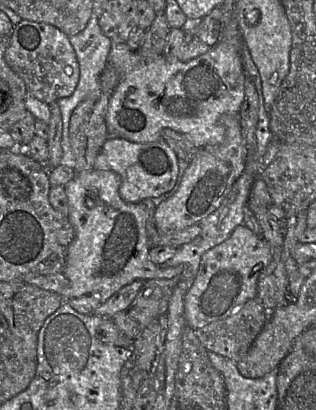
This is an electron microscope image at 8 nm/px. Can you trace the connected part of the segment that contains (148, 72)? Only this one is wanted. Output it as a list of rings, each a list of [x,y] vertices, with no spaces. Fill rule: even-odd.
[[[237,33],[237,38],[220,38],[209,51],[189,61],[166,57],[164,54],[152,61],[142,61],[126,42],[112,42],[108,64],[118,70],[121,79],[109,98],[105,114],[108,134],[143,143],[158,141],[162,139],[164,129],[172,129],[187,136],[199,148],[221,144],[226,134],[221,123],[222,116],[239,114],[245,97],[244,87],[248,77],[243,68],[241,48],[242,41]]]

